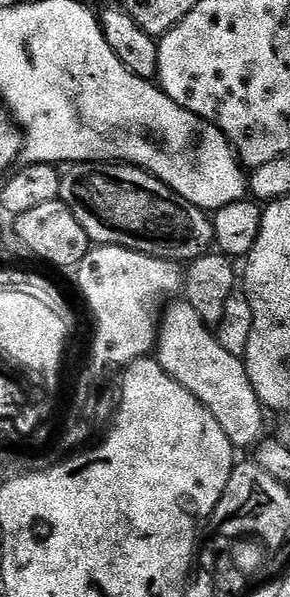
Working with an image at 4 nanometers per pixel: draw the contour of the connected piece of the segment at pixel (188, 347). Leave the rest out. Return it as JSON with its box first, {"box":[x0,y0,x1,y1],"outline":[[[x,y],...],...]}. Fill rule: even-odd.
{"box":[156,301,264,449],"outline":[[[174,301],[165,308],[156,336],[156,358],[176,382],[184,385],[216,417],[220,429],[236,449],[253,448],[263,438],[264,408],[252,389],[246,364],[239,356],[221,347],[211,328],[185,301]],[[179,302],[179,303],[178,303]]]}

